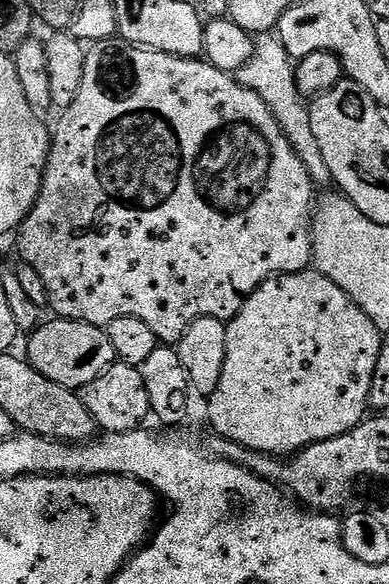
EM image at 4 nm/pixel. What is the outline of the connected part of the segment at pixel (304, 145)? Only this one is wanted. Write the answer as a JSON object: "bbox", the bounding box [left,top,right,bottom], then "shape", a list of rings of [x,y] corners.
{"bbox":[236,33,334,188],"shape":[[[270,33],[259,34],[248,65],[244,65],[237,71],[236,78],[240,85],[244,85],[244,89],[255,91],[260,97],[260,101],[264,101],[264,105],[268,105],[268,109],[272,109],[272,117],[276,117],[280,129],[284,129],[292,149],[308,169],[310,178],[314,180],[315,184],[319,188],[331,186],[334,183],[334,178],[328,165],[324,165],[324,153],[320,153],[320,145],[316,142],[316,133],[312,133],[310,107],[298,88],[295,60],[290,58],[281,41]]]}

